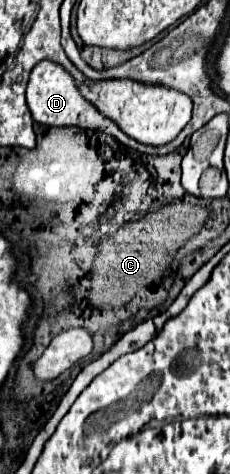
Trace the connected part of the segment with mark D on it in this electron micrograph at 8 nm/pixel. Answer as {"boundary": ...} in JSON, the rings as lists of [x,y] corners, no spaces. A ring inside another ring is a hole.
{"boundary":[[[43,60],[33,68],[29,84],[27,84],[27,106],[31,110],[33,120],[43,126],[77,126],[83,130],[95,130],[95,132],[103,132],[109,136],[121,132],[111,120],[101,116],[97,112],[97,108],[91,106],[79,94],[75,80],[69,76],[69,72],[65,72],[63,66],[51,62],[51,60]]]}

